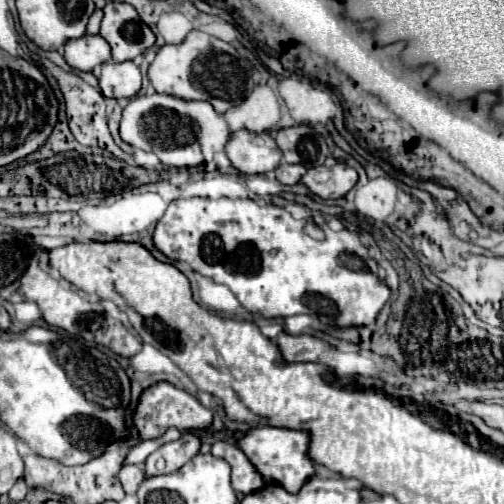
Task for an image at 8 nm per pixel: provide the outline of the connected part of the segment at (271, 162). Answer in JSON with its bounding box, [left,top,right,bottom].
[225,132,281,174]

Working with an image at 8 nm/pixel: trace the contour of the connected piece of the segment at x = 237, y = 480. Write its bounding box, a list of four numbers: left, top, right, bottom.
[231,460,263,494]

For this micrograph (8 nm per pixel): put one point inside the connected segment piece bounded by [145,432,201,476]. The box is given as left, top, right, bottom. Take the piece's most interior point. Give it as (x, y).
(171, 456)

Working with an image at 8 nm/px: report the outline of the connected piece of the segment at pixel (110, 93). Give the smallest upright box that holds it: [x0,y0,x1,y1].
[99,60,141,98]

